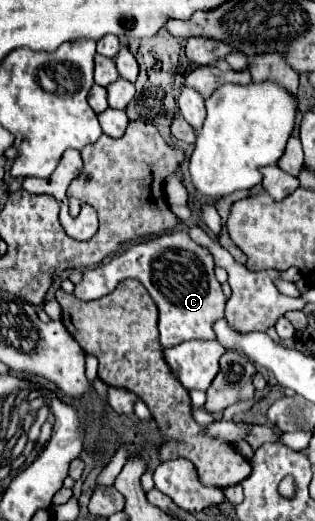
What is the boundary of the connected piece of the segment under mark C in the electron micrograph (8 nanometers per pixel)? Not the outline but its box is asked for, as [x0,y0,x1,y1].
[74,231,226,347]

